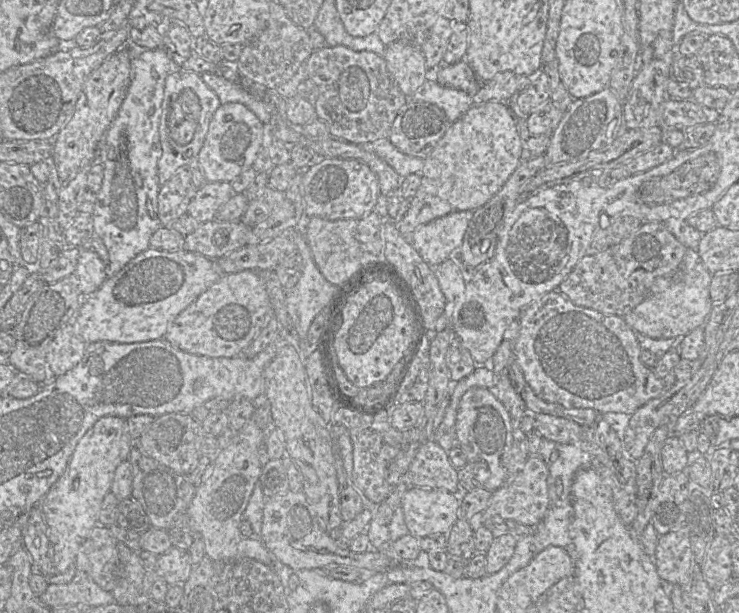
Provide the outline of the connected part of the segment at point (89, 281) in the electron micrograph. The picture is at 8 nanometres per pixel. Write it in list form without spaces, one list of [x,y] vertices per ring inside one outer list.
[[[81,247],[77,266],[72,273],[77,277],[79,290],[83,294],[93,294],[108,278],[105,265],[88,247]]]

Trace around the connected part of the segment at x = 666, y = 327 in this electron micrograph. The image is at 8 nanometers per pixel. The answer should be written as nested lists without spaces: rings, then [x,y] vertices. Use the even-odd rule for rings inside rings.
[[[687,248],[679,270],[673,275],[655,278],[647,298],[623,317],[626,324],[652,339],[686,336],[705,324],[713,308],[710,298],[712,276],[697,251]]]

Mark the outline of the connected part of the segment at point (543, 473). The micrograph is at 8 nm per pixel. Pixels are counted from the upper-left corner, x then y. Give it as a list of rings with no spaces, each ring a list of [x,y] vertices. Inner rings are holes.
[[[530,455],[523,469],[517,474],[508,475],[502,486],[492,492],[486,509],[482,513],[475,514],[469,522],[474,530],[492,517],[510,519],[535,527],[543,519],[549,505],[547,479],[548,468],[544,460],[540,455]]]

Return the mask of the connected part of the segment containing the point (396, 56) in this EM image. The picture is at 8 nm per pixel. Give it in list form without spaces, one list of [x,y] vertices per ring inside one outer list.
[[[394,42],[386,47],[384,59],[402,93],[410,97],[430,77],[423,54],[404,42]]]

